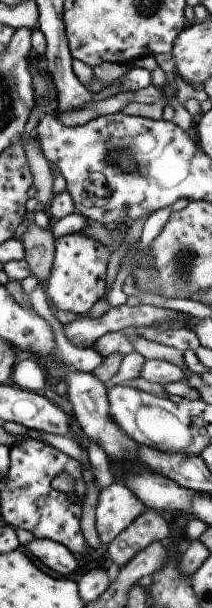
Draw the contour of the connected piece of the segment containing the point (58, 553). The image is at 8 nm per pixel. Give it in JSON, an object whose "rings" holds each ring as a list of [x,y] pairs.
{"rings":[[[47,537],[34,538],[26,546],[41,567],[54,575],[70,576],[78,568],[78,559],[63,544]]]}

